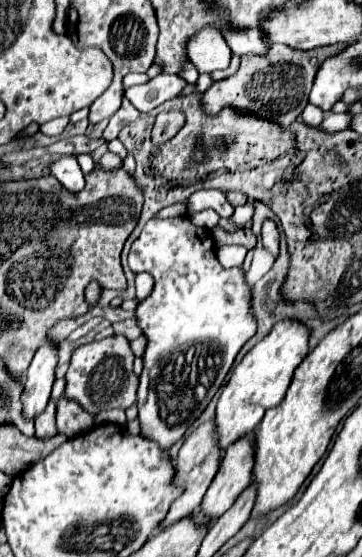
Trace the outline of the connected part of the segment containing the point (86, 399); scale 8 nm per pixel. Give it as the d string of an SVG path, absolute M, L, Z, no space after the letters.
M107 336L103 340L79 346L73 352L69 370L65 374L65 398L75 400L89 414L113 408L127 410L135 404L139 384L139 376L133 372L133 360L135 354L125 336Z

